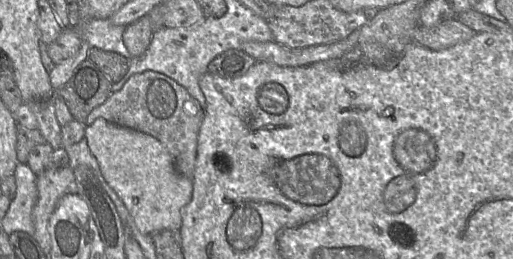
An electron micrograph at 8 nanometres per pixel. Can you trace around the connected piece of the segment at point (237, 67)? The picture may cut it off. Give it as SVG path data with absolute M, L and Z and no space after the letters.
M228 49L209 63L207 72L226 79L238 78L256 62L255 58L241 49Z

